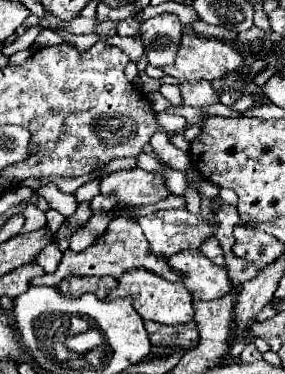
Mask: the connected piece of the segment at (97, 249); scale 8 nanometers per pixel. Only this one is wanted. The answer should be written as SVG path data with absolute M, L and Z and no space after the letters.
M118 217L108 225L104 235L94 245L90 245L88 249L84 249L80 253L66 249L62 255L62 261L54 273L34 277L30 283L34 283L34 285L58 285L66 277L72 277L72 275L88 275L88 277L90 275L96 275L96 277L110 275L110 277L120 279L126 271L132 271L132 269L148 269L164 279L174 281L174 275L170 275L170 267L166 267L166 259L154 259L154 255L148 253L146 237L142 235L142 229L138 227L138 223L134 223L134 217Z

